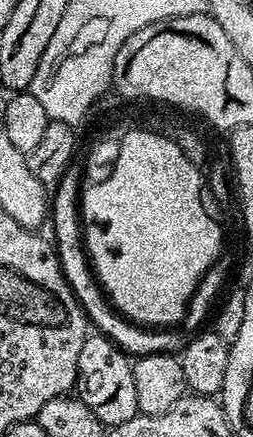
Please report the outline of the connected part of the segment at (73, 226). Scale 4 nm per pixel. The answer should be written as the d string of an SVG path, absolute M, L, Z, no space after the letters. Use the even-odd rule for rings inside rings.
M71 168L61 177L55 187L55 193L51 198L51 226L57 233L55 237L55 249L61 259L61 270L65 273L65 279L69 281L70 288L81 303L81 309L85 311L88 321L93 322L100 333L110 337L122 350L133 356L142 354L173 354L182 345L183 338L172 334L172 329L165 328L162 334L156 334L156 329L142 328L132 321L126 320L113 306L105 310L106 295L91 269L90 259L87 257L86 247L83 245L83 226L79 221L79 187L83 182L82 171ZM77 185L78 190L77 190ZM177 346L177 347L176 347Z

